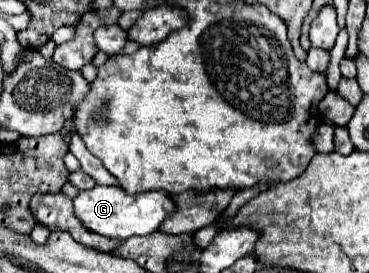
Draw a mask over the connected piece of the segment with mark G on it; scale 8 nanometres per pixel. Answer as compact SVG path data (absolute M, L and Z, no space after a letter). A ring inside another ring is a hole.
M96 185L94 189L78 191L72 203L74 203L74 215L88 231L116 241L124 241L134 235L150 235L160 227L160 221L164 221L164 217L172 213L172 201L168 201L168 195L164 191L128 195L120 187Z

